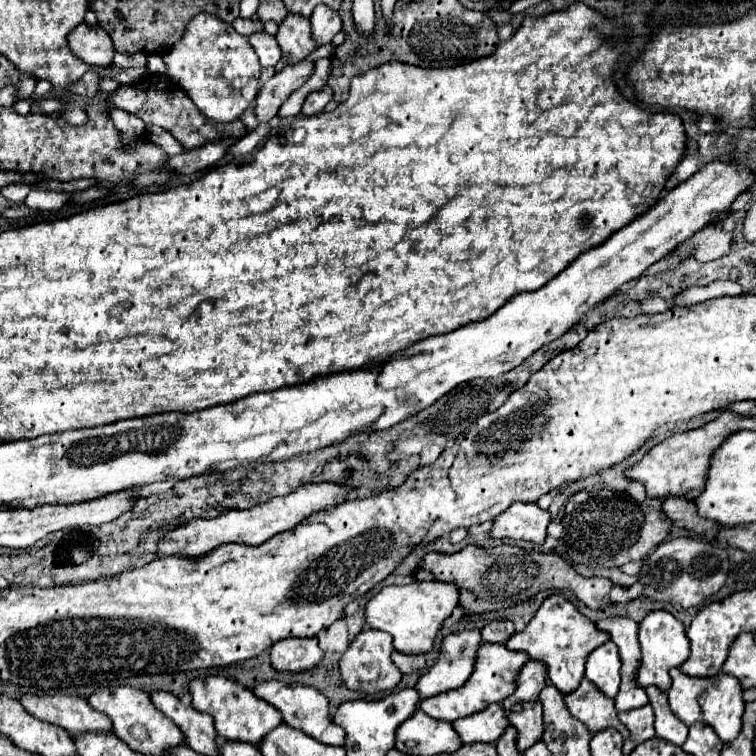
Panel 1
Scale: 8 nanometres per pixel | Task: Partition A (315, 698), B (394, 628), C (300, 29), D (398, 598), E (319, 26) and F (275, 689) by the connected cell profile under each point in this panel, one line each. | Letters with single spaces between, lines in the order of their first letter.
A F
B D
C
E

